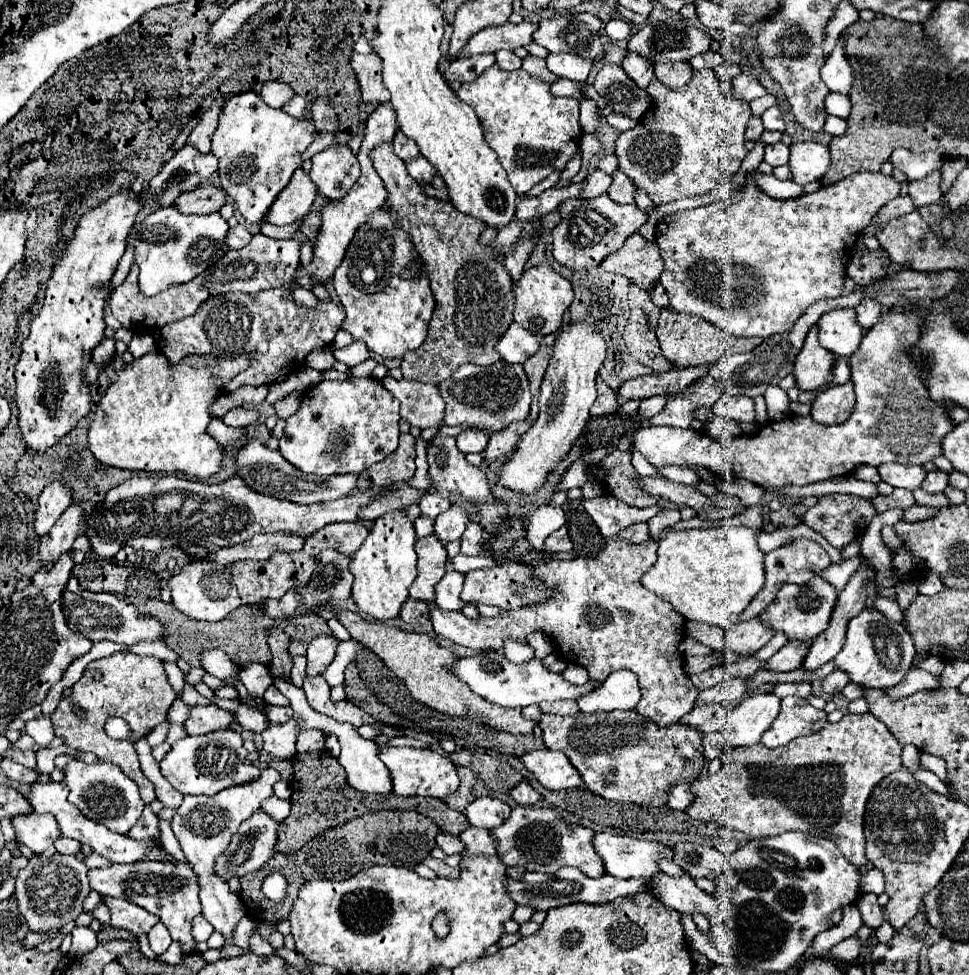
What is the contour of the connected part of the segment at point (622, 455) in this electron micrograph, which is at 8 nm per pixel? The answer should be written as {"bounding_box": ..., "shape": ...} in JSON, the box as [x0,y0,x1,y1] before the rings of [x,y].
{"bounding_box":[601,450,659,506],"shape":[[[613,450],[601,462],[601,466],[611,470],[611,476],[605,480],[611,496],[617,496],[621,502],[629,506],[655,506],[657,504],[659,500],[657,496],[651,496],[637,486],[637,480],[635,480],[637,472],[631,466],[631,452]]]}

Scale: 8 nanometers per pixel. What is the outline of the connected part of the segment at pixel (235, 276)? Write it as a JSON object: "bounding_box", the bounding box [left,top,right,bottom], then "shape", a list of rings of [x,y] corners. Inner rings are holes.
{"bounding_box":[109,234,319,330],"shape":[[[255,234],[245,248],[227,252],[211,268],[201,272],[191,282],[171,286],[171,288],[159,292],[157,296],[151,296],[151,298],[143,296],[139,292],[139,286],[137,286],[139,268],[133,266],[129,276],[125,278],[125,282],[121,286],[117,286],[117,290],[113,292],[109,306],[111,306],[113,316],[127,330],[133,330],[133,324],[143,326],[147,330],[149,328],[163,328],[169,322],[175,322],[175,320],[181,320],[185,316],[195,314],[195,310],[201,306],[201,302],[205,302],[213,294],[221,294],[221,292],[249,292],[249,294],[253,294],[259,290],[267,290],[273,286],[285,286],[285,284],[289,284],[293,288],[293,296],[295,296],[297,304],[315,308],[319,302],[317,296],[311,294],[309,290],[303,290],[299,284],[293,282],[295,268],[299,266],[299,248],[301,248],[299,242],[293,238],[271,240],[263,234]]]}

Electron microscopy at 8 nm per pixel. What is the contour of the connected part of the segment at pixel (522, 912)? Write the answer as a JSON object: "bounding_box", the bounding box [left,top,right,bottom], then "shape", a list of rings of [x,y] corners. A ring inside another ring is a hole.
{"bounding_box":[513,904,535,924],"shape":[[[521,904],[521,906],[517,906],[517,908],[515,908],[513,920],[515,920],[515,922],[519,922],[519,924],[525,924],[525,922],[529,922],[529,920],[531,920],[533,912],[535,912],[535,908],[531,908],[531,906],[525,906],[525,904]]]}

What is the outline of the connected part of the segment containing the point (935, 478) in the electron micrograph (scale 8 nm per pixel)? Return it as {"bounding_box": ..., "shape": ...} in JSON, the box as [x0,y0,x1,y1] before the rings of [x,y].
{"bounding_box":[921,470,949,494],"shape":[[[933,470],[933,472],[929,472],[929,474],[925,476],[921,488],[923,488],[925,492],[931,492],[931,494],[943,492],[943,490],[947,488],[947,476],[949,476],[949,474],[943,472],[943,470]]]}

